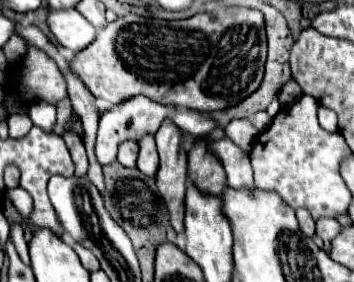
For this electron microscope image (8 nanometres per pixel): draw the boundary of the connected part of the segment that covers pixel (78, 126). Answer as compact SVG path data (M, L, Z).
M64 98L56 104L56 110L58 110L58 120L56 120L56 126L54 126L54 134L62 136L68 128L74 128L74 132L84 138L84 128L82 128L82 122L80 118L74 116L74 108L72 108L72 102L70 98Z

